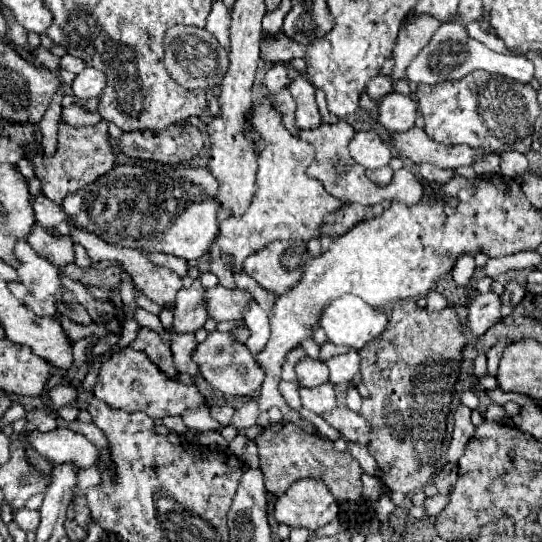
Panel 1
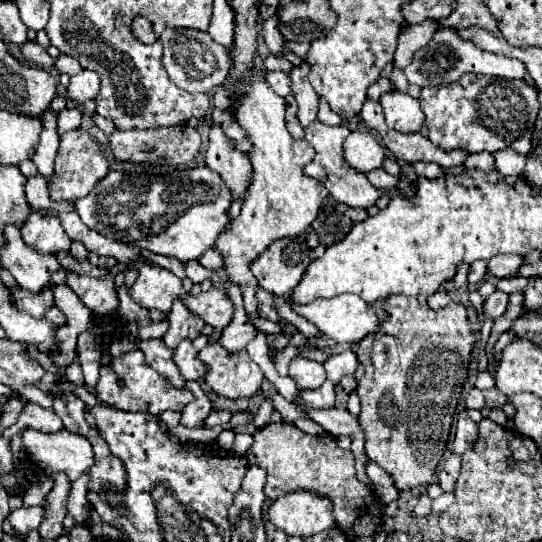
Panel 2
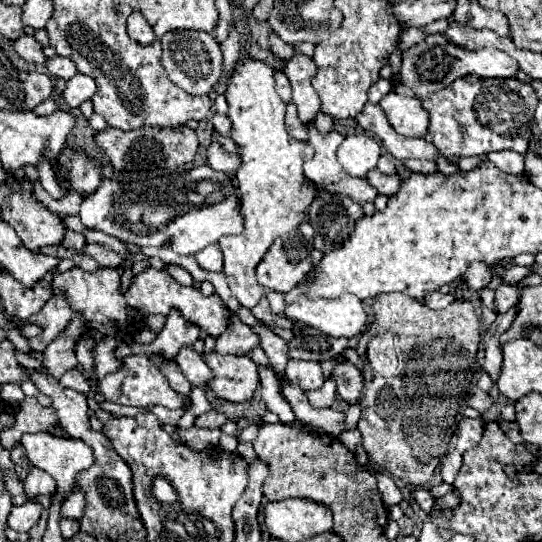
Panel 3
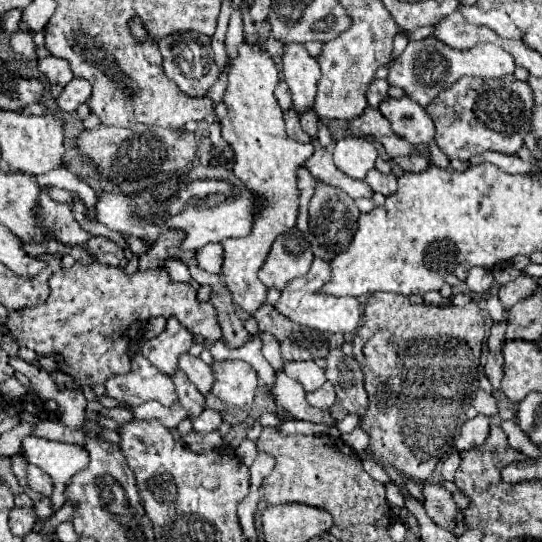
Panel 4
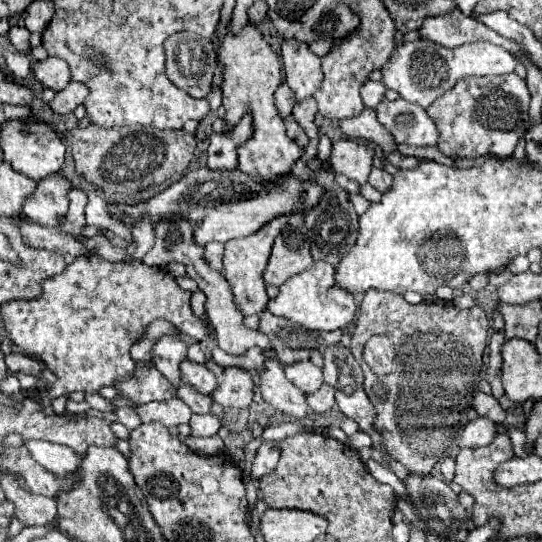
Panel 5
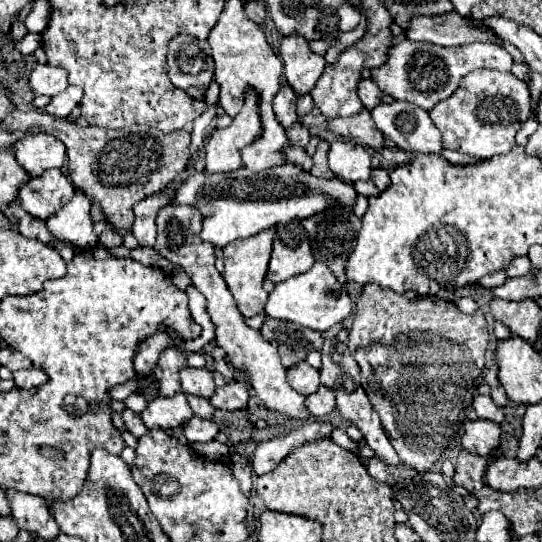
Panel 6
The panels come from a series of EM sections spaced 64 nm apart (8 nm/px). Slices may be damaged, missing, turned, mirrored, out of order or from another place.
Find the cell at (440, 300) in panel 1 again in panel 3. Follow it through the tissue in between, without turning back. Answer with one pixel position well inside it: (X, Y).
(436, 301)

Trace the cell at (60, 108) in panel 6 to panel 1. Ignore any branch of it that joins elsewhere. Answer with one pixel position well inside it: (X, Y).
(90, 83)

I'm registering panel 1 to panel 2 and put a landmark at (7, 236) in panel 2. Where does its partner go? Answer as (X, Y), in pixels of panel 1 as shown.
(7, 236)

